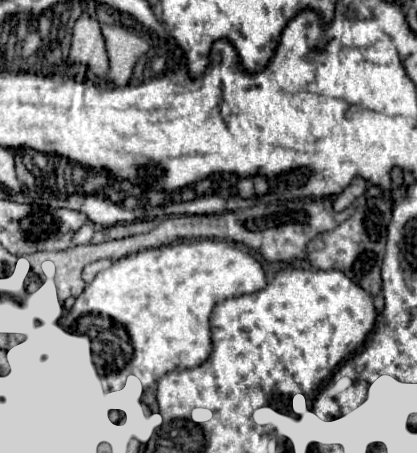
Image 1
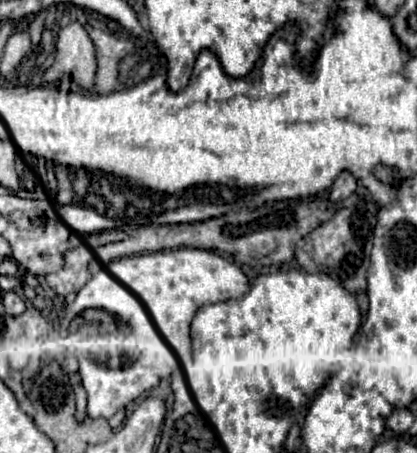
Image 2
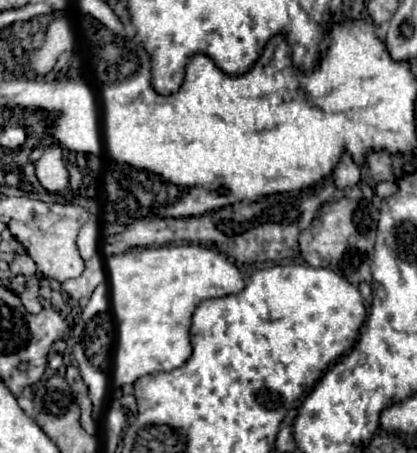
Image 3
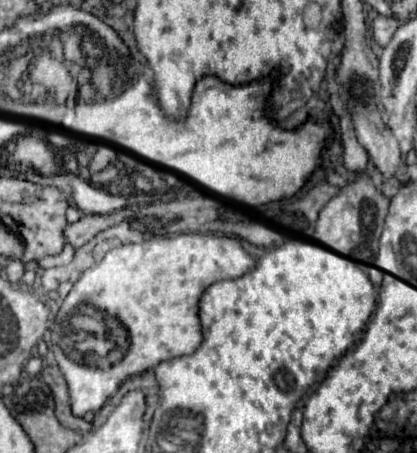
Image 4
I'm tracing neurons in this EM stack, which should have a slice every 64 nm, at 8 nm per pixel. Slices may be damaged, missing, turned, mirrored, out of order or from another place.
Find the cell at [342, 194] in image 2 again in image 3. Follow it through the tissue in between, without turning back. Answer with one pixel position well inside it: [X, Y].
[347, 174]

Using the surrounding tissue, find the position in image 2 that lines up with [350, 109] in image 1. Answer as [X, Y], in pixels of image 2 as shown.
[340, 111]

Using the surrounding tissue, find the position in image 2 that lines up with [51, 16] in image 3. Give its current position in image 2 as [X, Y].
[7, 25]

